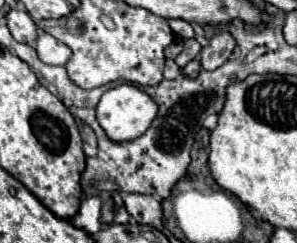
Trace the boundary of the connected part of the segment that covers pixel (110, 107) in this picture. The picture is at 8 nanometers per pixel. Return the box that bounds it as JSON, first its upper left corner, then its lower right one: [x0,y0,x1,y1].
[96,84,156,142]

